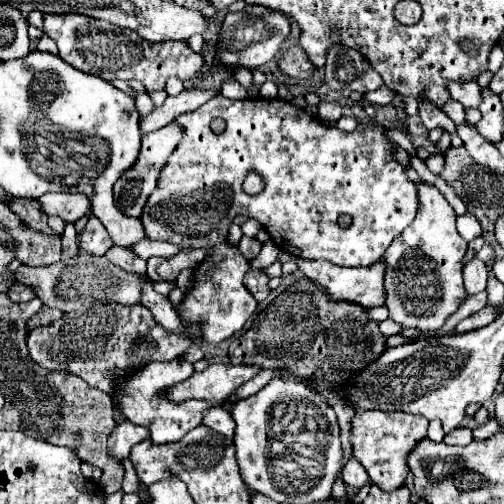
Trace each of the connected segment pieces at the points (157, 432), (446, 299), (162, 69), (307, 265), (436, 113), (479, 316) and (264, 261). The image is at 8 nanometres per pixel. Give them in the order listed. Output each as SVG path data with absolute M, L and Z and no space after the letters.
M176 358L172 362L152 362L146 368L134 372L128 380L124 380L114 400L120 402L120 410L124 418L128 418L134 424L150 428L150 438L154 444L172 444L176 440L182 440L192 428L200 424L202 412L208 410L210 404L202 400L186 400L186 402L174 404L174 402L168 402L164 396L160 396L158 390L186 380L192 372L194 372L192 364L188 364L182 358Z
M416 182L416 190L418 190L418 214L414 218L414 222L400 234L396 236L396 240L392 240L392 244L388 246L384 260L388 264L388 272L386 272L386 308L390 310L390 318L398 324L402 324L404 328L418 328L422 332L426 330L438 330L444 320L458 310L458 306L464 302L466 298L466 290L462 284L462 256L468 248L466 240L460 238L458 230L456 230L456 214L452 210L452 206L448 204L448 200L444 198L444 194L436 188L430 186L426 182Z
M44 14L42 32L50 36L58 46L58 56L70 66L100 76L108 82L112 80L140 80L148 92L158 92L166 88L168 78L180 78L184 84L192 84L206 70L206 58L194 54L186 42L164 42L148 44L136 32L130 34L118 26L106 26L96 18L80 14Z
M296 260L298 268L320 286L324 286L332 300L350 300L356 304L364 304L366 308L384 306L384 272L386 264L378 262L368 268L342 268L326 260Z
M418 100L418 110L420 110L420 118L424 122L424 126L428 130L434 130L434 128L444 128L451 135L451 146L456 148L462 147L463 142L456 134L456 126L440 108L436 108L436 104L432 104L430 100Z
M486 306L486 308L482 308L480 312L464 318L464 320L456 326L454 332L460 334L460 332L472 332L472 330L476 330L476 328L484 328L484 326L488 326L496 316L498 316L498 314L496 314L496 308Z
M273 240L263 243L260 254L250 262L251 269L265 269L278 259L280 248Z

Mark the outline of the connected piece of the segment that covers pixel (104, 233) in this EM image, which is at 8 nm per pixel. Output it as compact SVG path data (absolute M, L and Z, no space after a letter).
M90 216L82 236L80 236L80 248L94 254L94 256L104 256L110 248L114 246L112 238L108 236L108 230L96 216Z

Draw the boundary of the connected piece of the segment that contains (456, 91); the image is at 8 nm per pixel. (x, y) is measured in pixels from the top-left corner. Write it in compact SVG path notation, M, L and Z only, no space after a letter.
M450 82L448 84L452 100L460 102L464 108L478 108L480 106L480 86L478 82Z

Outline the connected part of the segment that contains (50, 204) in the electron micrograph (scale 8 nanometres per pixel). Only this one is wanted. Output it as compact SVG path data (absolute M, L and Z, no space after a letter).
M68 192L68 194L44 194L42 198L38 198L38 202L42 204L46 214L54 214L60 216L66 222L76 222L82 216L86 216L86 212L90 210L88 204L88 196L76 192Z

